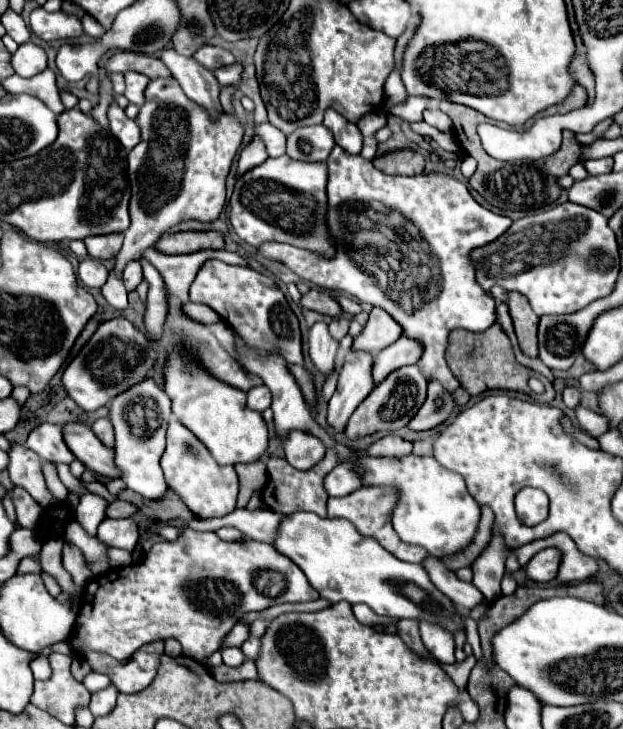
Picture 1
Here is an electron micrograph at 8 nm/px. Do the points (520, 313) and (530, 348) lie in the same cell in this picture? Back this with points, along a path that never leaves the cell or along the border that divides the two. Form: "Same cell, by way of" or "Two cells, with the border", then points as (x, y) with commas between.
Same cell, by way of (524, 331)

